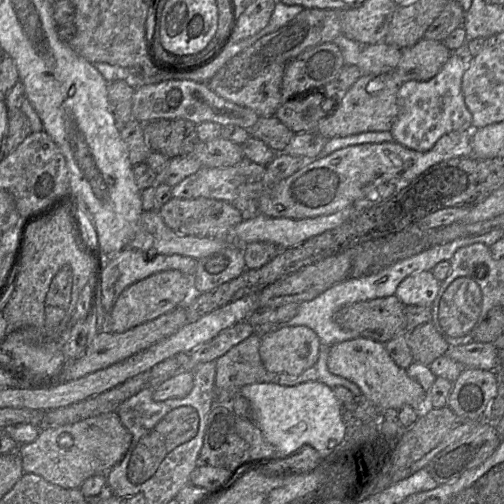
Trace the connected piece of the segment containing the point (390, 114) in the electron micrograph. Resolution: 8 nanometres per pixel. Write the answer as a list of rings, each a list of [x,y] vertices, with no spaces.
[[[396,72],[362,74],[345,92],[336,110],[319,121],[316,132],[330,139],[367,131],[390,131],[399,114],[399,87],[400,78]]]

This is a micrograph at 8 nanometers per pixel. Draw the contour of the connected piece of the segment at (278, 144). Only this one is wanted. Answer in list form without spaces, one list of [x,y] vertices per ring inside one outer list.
[[[276,116],[259,117],[250,129],[250,135],[262,140],[276,153],[283,153],[294,132],[285,126]]]

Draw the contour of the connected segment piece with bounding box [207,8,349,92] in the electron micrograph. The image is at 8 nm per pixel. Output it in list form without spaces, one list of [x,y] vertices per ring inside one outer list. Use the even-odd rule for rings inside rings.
[[[305,8],[278,30],[261,37],[252,46],[241,51],[208,81],[208,87],[215,92],[216,87],[240,90],[250,81],[261,75],[269,66],[287,63],[311,47],[333,42],[342,34],[340,11],[349,9]]]

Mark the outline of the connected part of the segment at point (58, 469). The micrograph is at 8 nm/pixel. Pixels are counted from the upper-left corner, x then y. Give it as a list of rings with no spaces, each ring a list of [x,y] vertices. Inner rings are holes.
[[[108,412],[59,427],[42,428],[33,442],[19,445],[17,452],[24,473],[36,474],[65,489],[79,489],[87,478],[105,474],[116,465],[130,443],[131,434],[117,413]]]

